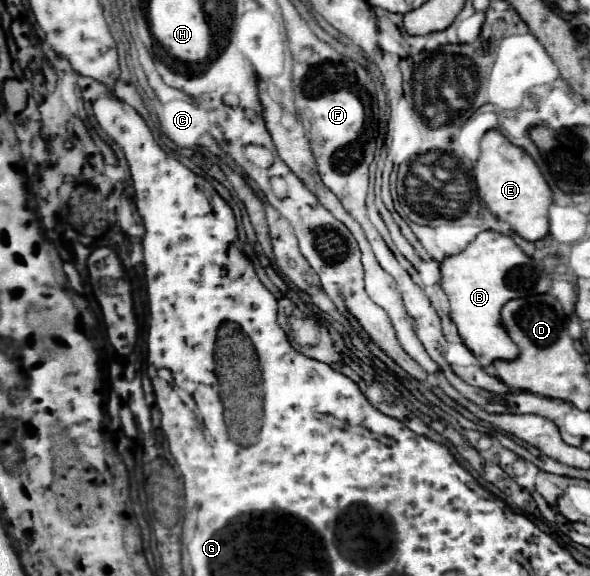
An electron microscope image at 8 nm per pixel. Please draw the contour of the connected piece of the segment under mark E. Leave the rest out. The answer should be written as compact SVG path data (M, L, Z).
M488 130L480 146L482 154L474 166L474 178L486 206L500 220L506 220L524 240L542 240L548 234L548 206L552 204L552 190L536 162L522 148L510 144L498 130Z

